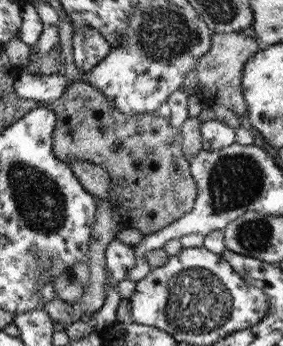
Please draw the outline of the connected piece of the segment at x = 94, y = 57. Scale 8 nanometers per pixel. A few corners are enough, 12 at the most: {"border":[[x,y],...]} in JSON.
{"border":[[73,31],[73,63],[89,71],[110,50],[99,31]]}

